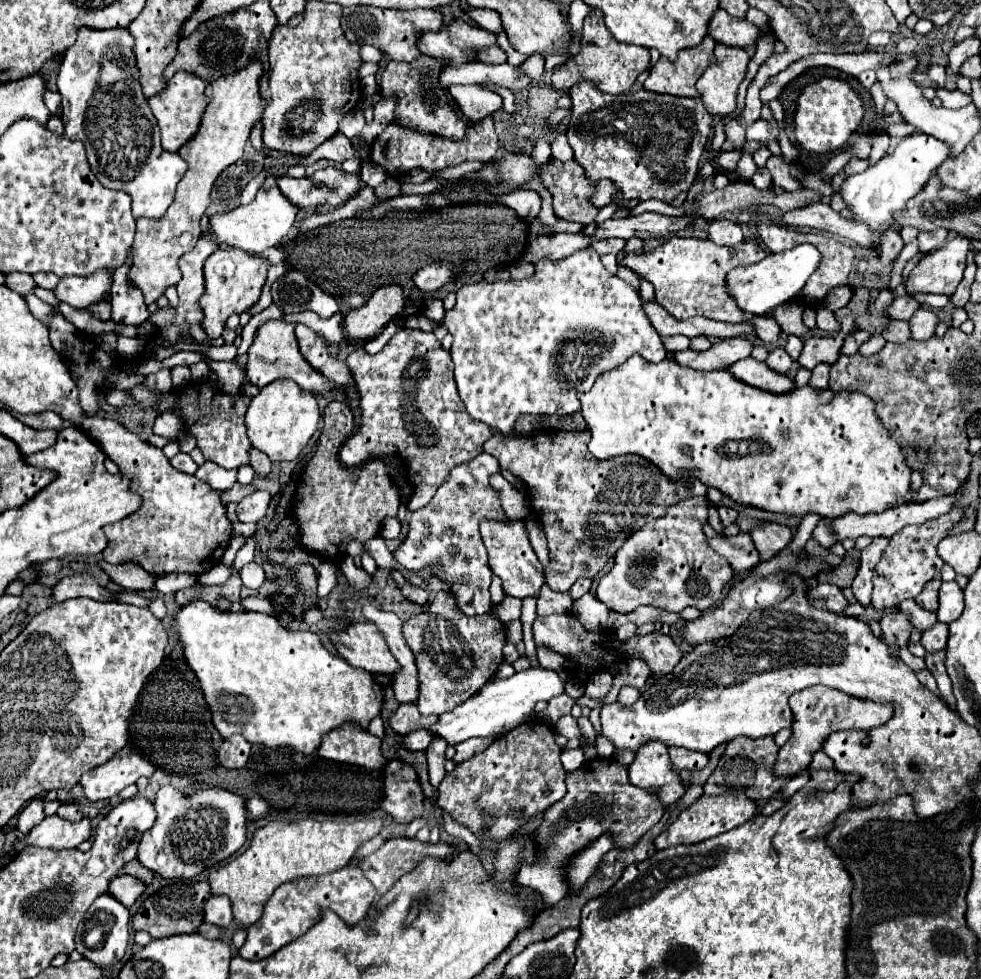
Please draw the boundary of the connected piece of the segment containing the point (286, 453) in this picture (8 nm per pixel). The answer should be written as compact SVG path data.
M274 380L266 388L260 390L258 396L252 398L246 412L248 438L254 448L266 452L272 462L296 460L302 448L308 444L312 434L318 428L320 410L316 396L308 390L302 390L292 380Z

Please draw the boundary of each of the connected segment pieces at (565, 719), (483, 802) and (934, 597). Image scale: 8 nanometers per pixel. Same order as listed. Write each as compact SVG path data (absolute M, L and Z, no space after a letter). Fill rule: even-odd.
M568 714L568 716L562 716L562 718L558 720L556 730L558 730L560 734L564 734L566 738L578 738L580 742L584 740L584 736L582 736L582 732L580 732L580 728L578 728L578 722L576 722L570 714Z
M528 722L528 738L524 738L522 750L484 750L458 764L452 774L446 774L438 788L438 806L450 812L460 824L466 824L474 834L480 828L480 812L496 812L496 828L492 832L496 836L508 836L516 828L516 820L508 816L512 808L524 808L528 818L532 818L566 794L566 772L560 764L560 752L552 728L540 722Z
M936 576L936 580L930 580L924 586L924 590L916 596L916 602L924 610L930 610L930 612L936 612L938 610L938 590L940 590L940 584L942 584L942 580Z

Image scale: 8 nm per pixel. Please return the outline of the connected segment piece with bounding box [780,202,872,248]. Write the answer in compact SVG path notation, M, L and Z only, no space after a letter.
M814 202L806 208L784 212L780 216L780 222L788 224L788 226L808 226L808 228L828 230L828 232L848 238L864 248L868 246L868 240L872 240L872 236L868 236L868 230L862 224L842 218L838 212L834 212L830 208L830 204L822 204L822 202Z

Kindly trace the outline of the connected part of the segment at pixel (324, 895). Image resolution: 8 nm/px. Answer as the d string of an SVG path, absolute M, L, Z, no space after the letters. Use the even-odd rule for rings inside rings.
M352 862L348 868L336 870L332 874L324 874L316 878L308 876L294 882L286 882L268 900L262 920L246 928L248 938L244 946L238 950L238 954L244 960L268 958L288 942L300 938L312 924L316 924L316 920L320 918L320 910L324 908L336 910L336 914L342 916L342 920L348 924L360 922L366 916L366 910L374 902L374 898L376 898L376 888L372 888L372 882L366 880L360 874L360 868L356 868Z

